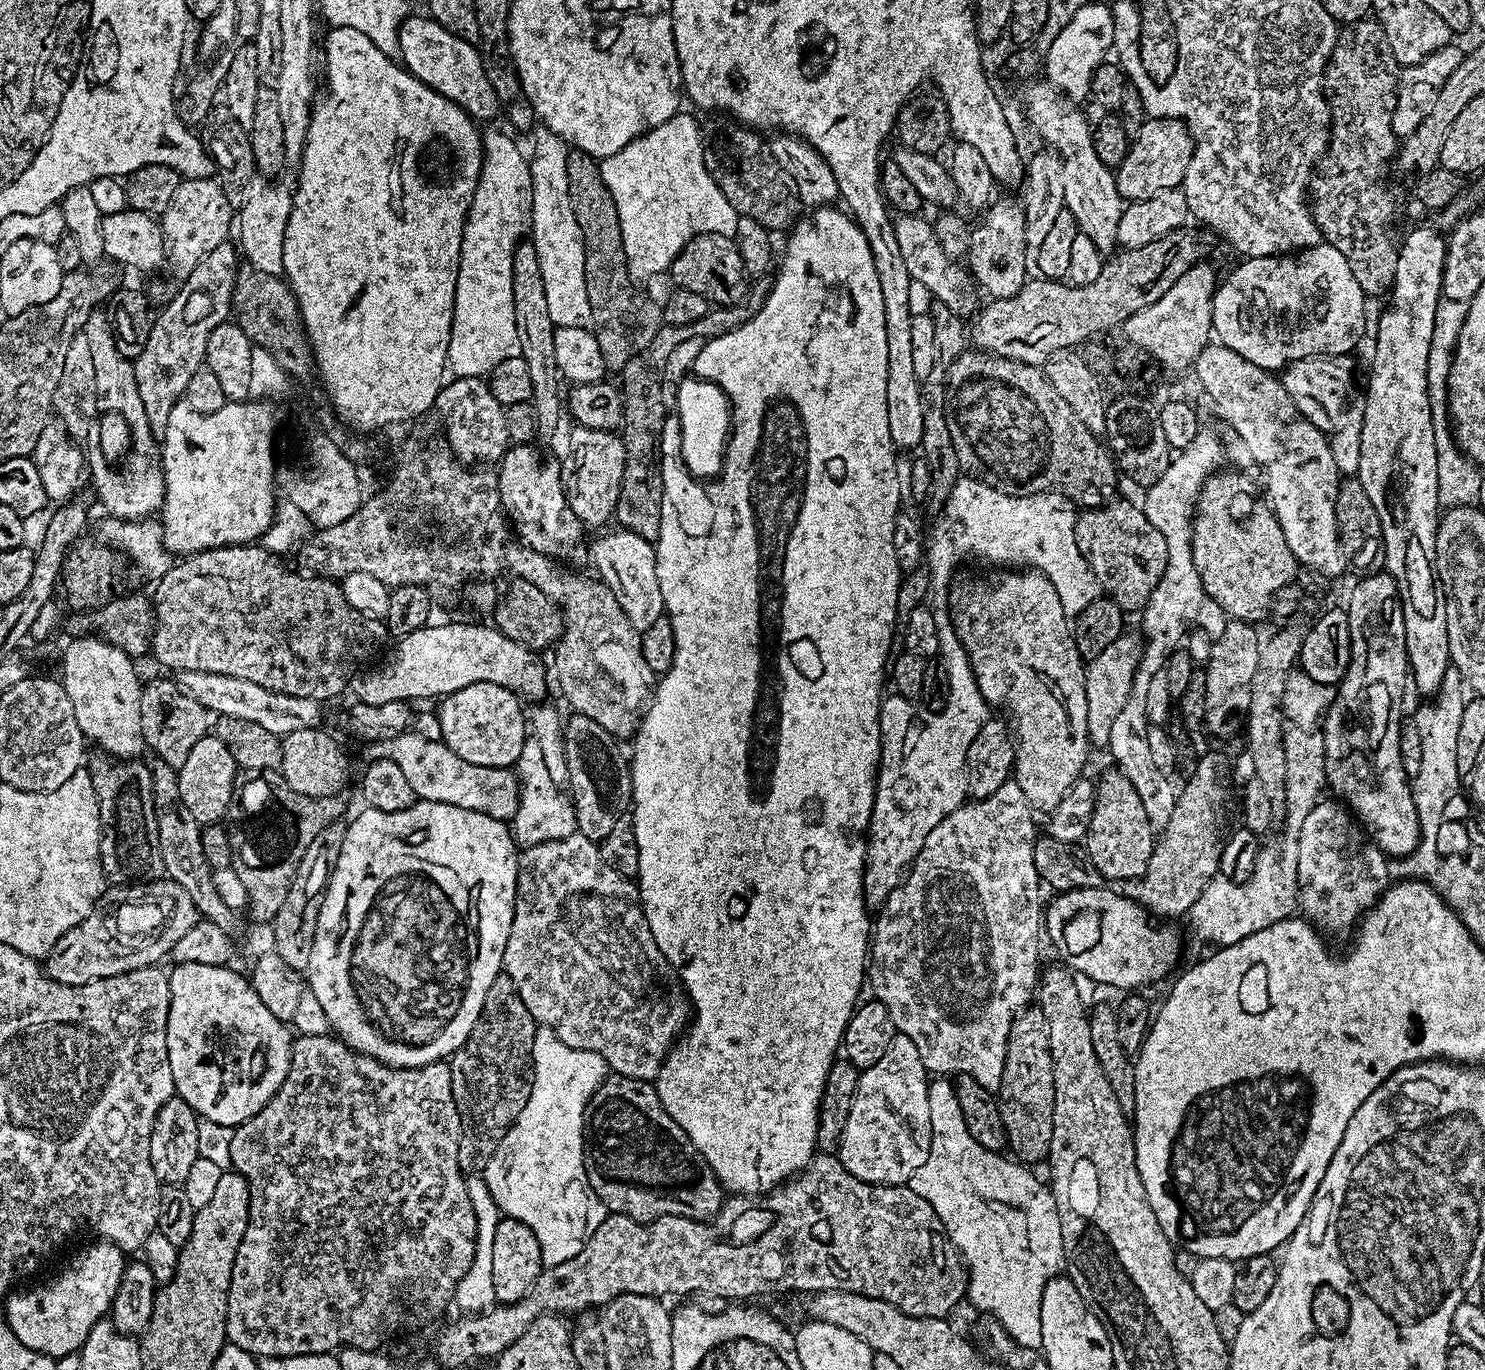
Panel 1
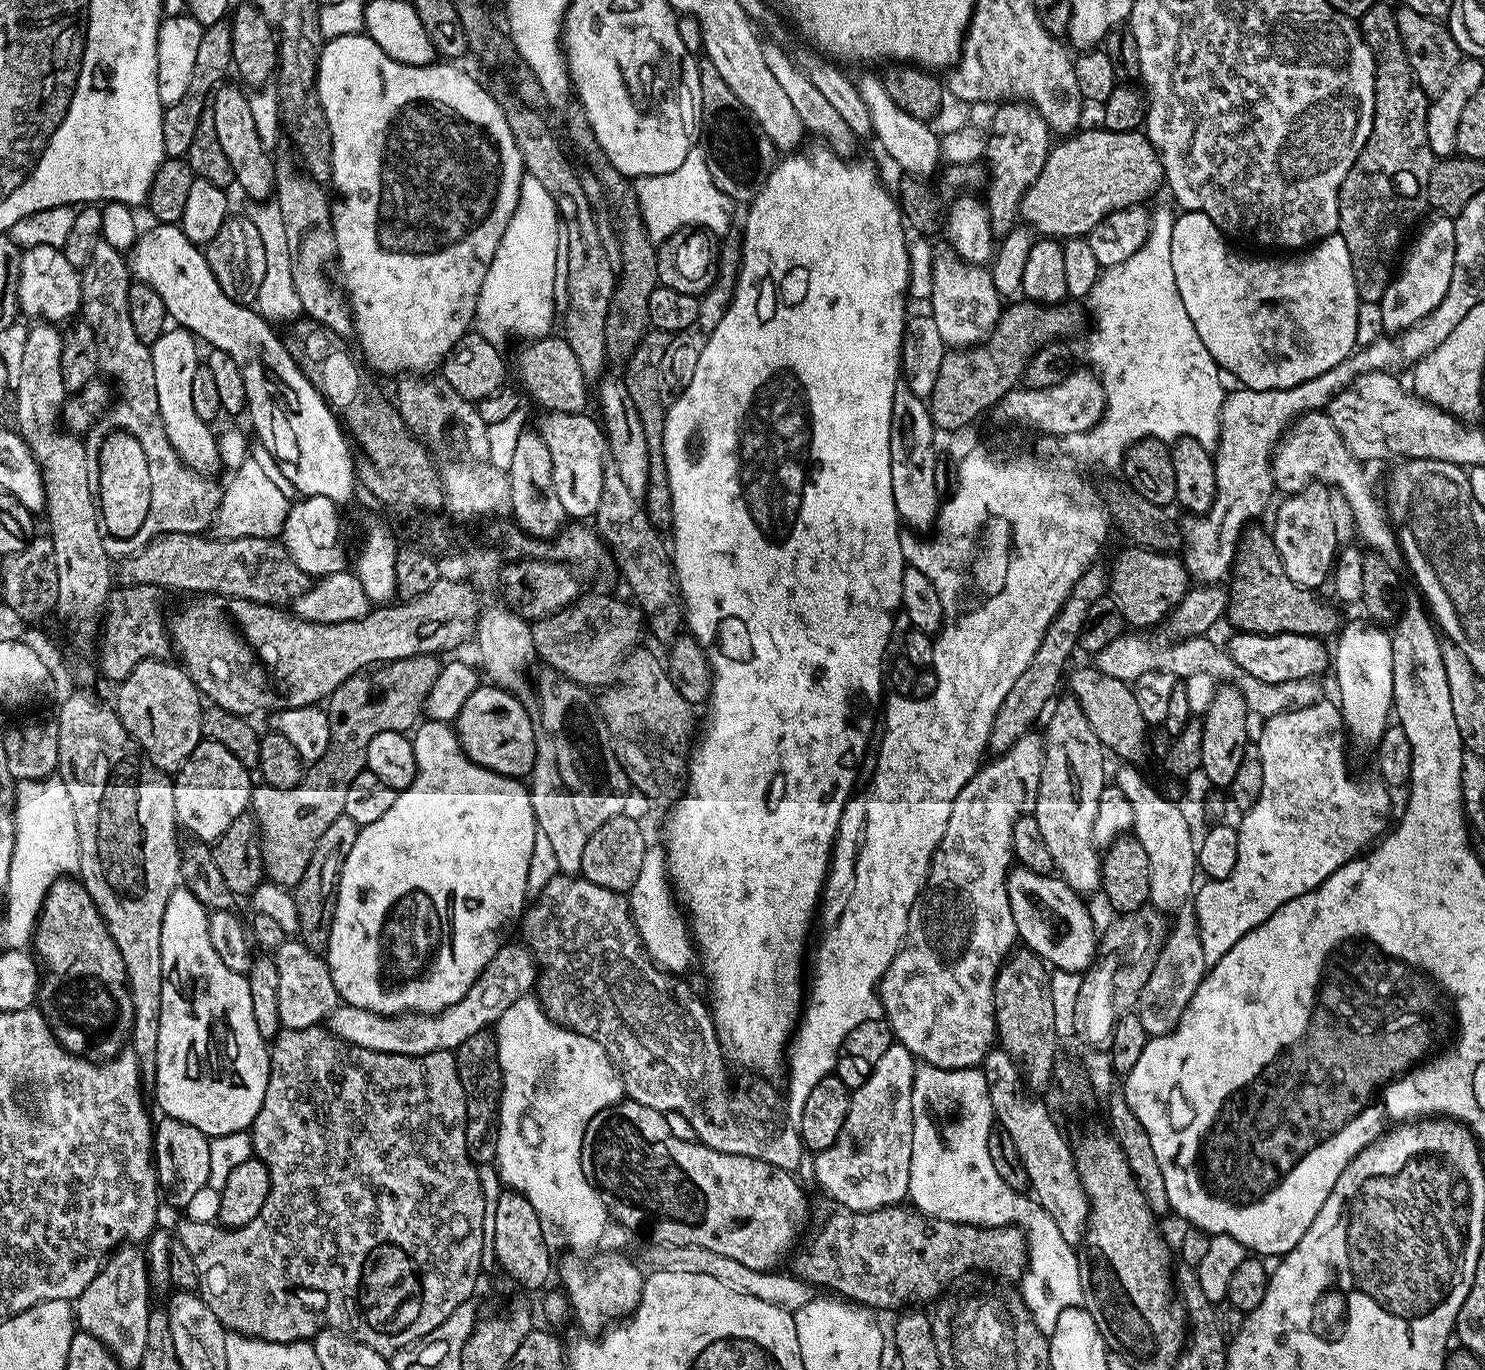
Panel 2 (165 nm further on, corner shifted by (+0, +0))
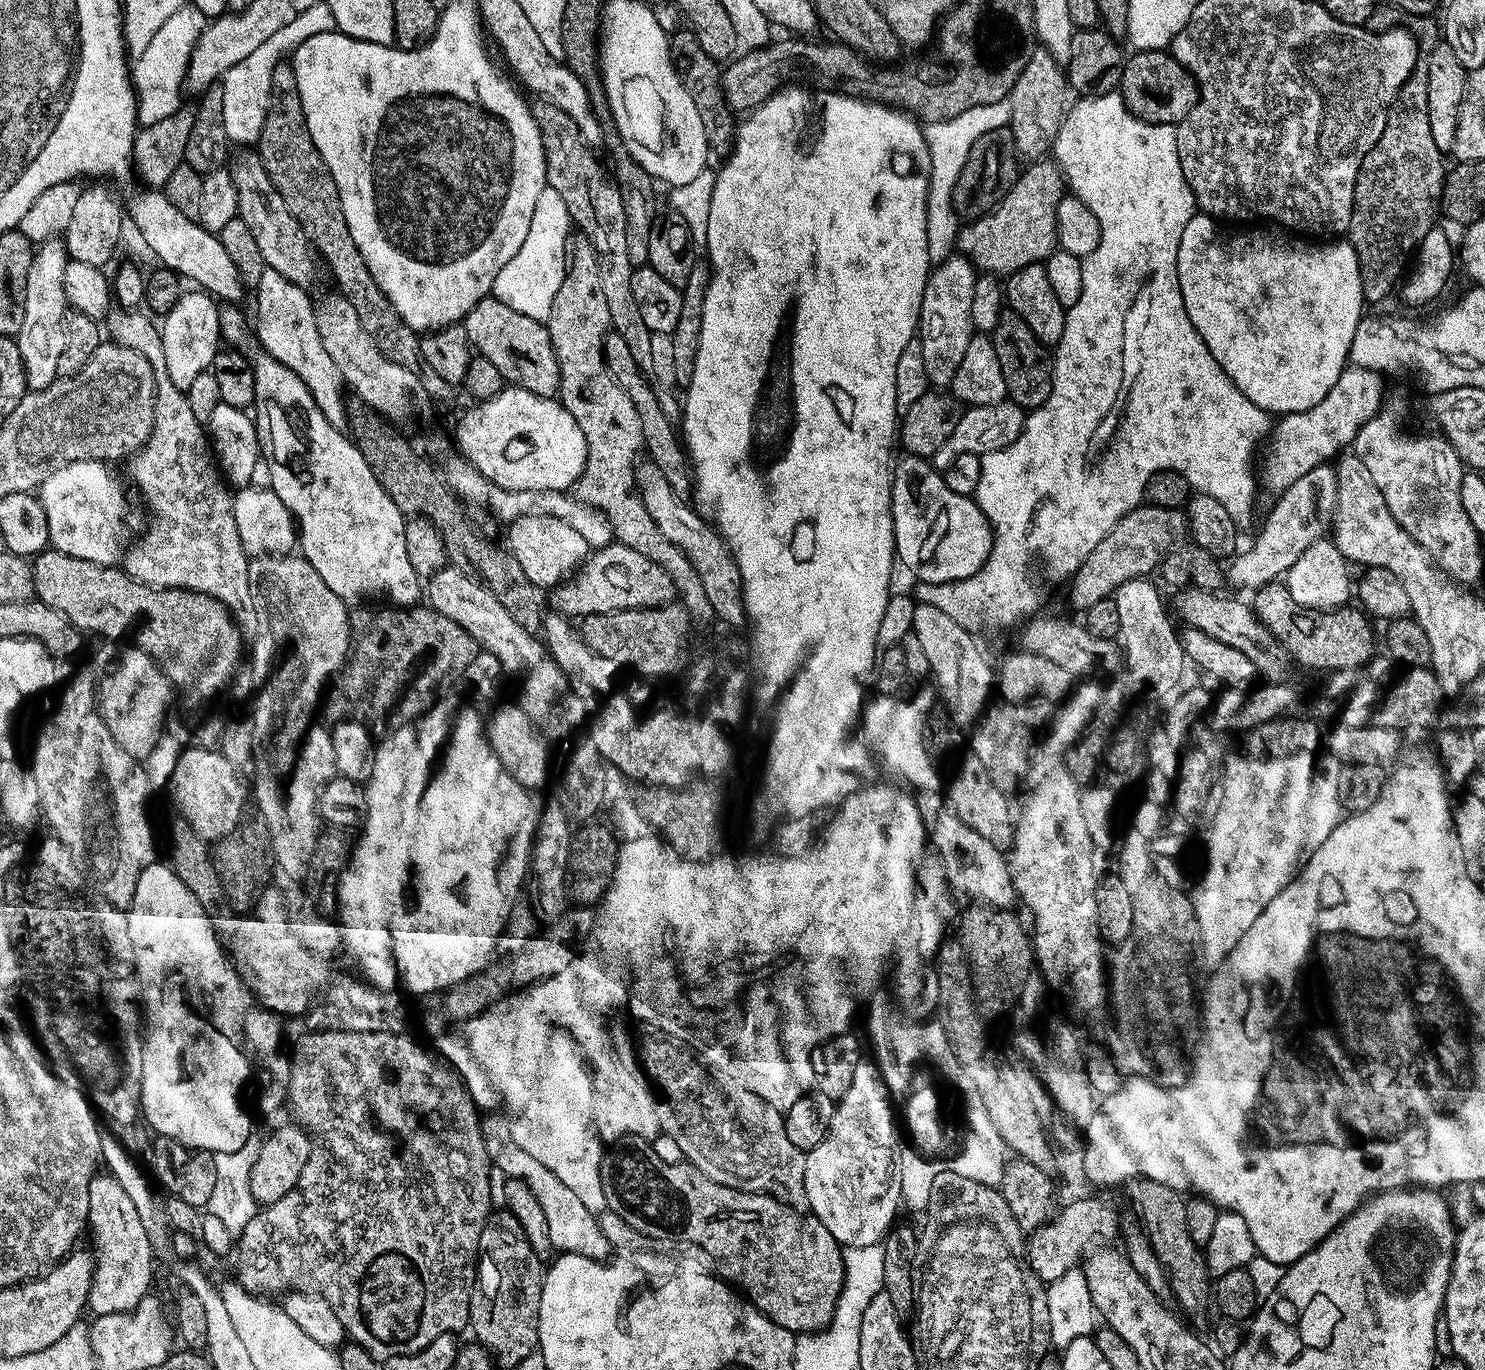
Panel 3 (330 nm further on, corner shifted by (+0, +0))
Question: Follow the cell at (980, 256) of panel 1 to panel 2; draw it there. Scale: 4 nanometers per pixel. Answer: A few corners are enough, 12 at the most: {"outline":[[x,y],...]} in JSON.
{"outline":[[1004,102],[986,136],[992,235],[1017,227],[1046,166],[1050,129],[1027,102]]}

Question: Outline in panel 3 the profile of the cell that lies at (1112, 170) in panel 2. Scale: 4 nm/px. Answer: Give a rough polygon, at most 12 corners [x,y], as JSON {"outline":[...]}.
{"outline":[[1032,162],[993,212],[959,229],[958,252],[1007,278],[1057,251],[1066,185]]}

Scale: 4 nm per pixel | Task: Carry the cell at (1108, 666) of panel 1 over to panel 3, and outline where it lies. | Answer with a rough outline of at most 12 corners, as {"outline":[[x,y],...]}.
{"outline":[[1319,464],[1275,497],[1230,585],[1279,581],[1329,531],[1336,469]]}

